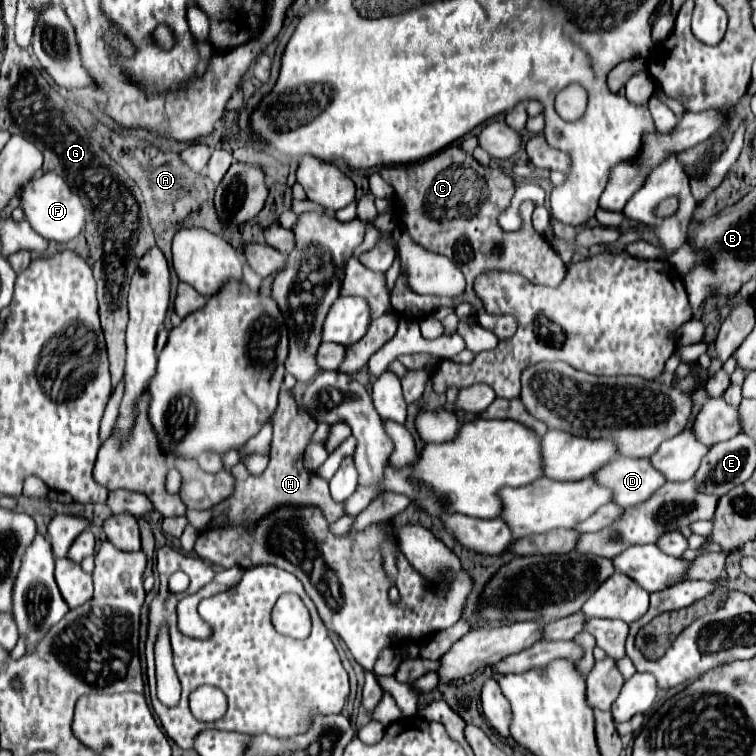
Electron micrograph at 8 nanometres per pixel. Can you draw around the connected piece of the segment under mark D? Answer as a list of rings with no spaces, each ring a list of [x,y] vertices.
[[[616,456],[612,464],[604,464],[604,468],[596,472],[594,480],[606,488],[612,488],[612,502],[622,508],[644,502],[666,482],[646,458],[626,456]]]

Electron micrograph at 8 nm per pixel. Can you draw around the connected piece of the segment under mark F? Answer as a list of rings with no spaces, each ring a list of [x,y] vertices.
[[[46,172],[40,178],[28,180],[28,184],[24,184],[24,188],[20,192],[20,204],[22,204],[24,216],[30,222],[30,226],[46,240],[64,244],[64,242],[70,242],[74,236],[78,236],[80,230],[84,228],[86,210],[78,198],[78,194],[74,194],[70,190],[70,186],[66,184],[66,180],[62,180],[54,172]]]

